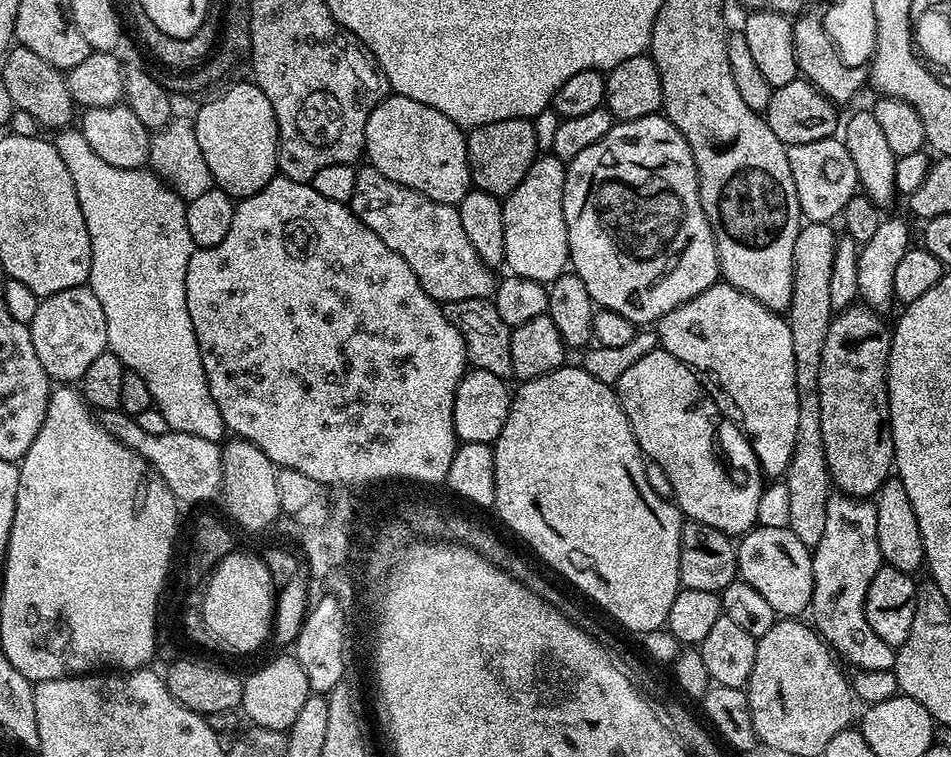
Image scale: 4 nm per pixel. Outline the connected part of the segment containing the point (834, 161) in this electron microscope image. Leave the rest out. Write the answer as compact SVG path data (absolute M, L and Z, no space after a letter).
M822 138L818 142L790 144L787 149L801 217L814 224L835 221L835 216L837 219L843 213L846 202L850 202L850 198L857 195L860 183L854 158L850 158L850 150L846 150L843 139Z

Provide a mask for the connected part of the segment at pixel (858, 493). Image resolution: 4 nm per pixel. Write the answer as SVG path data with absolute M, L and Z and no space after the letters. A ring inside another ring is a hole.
M857 302L850 308L837 311L833 315L830 326L826 330L826 342L822 342L822 362L818 370L818 398L822 406L822 442L826 450L826 462L828 463L828 474L833 485L836 484L841 493L845 496L857 498L872 498L879 492L885 480L889 479L894 472L894 461L896 451L892 441L892 426L888 423L888 355L892 345L892 333L889 325L884 325L884 320L879 311L873 310L863 303Z

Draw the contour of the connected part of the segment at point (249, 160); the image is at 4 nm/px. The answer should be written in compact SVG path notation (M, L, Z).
M254 82L236 84L221 96L208 100L194 115L194 127L202 158L210 166L215 187L233 198L258 194L278 175L276 158L280 154L278 122L270 98Z

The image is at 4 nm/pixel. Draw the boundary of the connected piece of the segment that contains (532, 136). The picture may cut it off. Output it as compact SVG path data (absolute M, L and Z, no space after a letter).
M506 118L502 122L490 122L467 133L466 154L473 185L479 191L489 192L497 198L507 198L518 182L526 178L530 166L536 160L536 128L531 119Z

